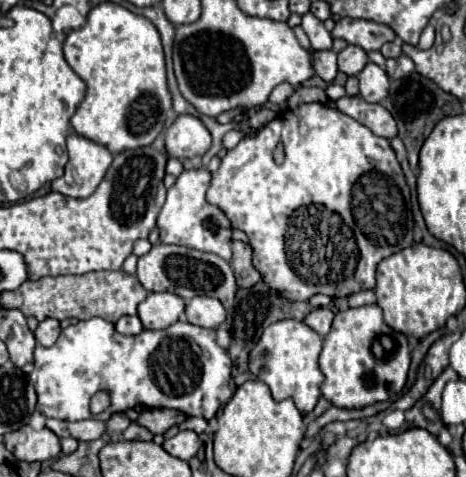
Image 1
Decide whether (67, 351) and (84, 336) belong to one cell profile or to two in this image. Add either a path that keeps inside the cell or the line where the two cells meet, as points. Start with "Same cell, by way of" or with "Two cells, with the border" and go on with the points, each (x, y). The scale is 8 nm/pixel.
Same cell, by way of (69, 351)

